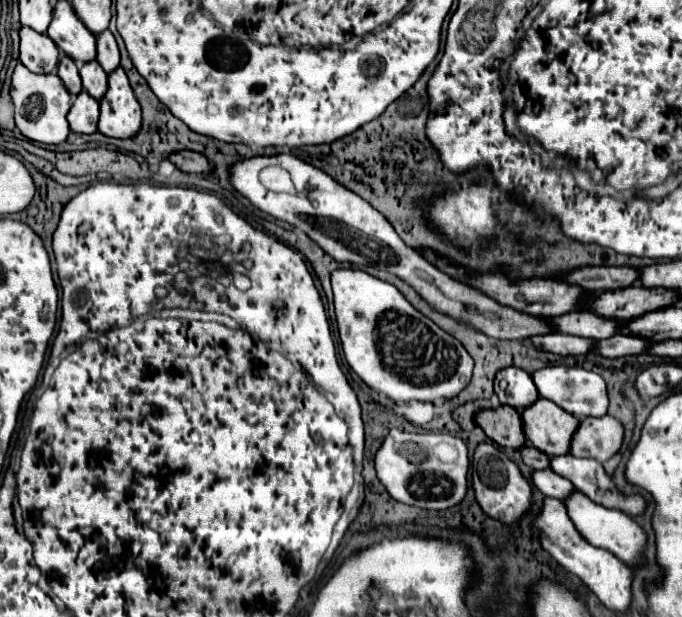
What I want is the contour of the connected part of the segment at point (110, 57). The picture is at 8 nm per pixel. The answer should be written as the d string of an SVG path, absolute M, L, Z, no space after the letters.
M104 30L96 36L96 60L100 62L100 66L106 72L112 72L114 68L120 66L120 52L118 52L118 44L112 36L110 30Z

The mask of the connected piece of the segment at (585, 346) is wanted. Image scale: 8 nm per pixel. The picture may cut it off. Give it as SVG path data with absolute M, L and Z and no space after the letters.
M550 334L550 336L532 336L528 338L532 342L532 346L536 346L538 350L544 352L554 352L560 356L568 356L568 354L588 354L594 340L586 340L586 338L576 338L576 336L566 336L566 334Z

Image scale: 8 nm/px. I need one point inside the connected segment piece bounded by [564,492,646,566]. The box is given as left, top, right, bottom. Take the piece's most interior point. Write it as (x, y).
(615, 531)

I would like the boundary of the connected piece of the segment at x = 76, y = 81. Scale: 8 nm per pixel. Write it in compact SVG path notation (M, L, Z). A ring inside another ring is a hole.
M62 56L60 64L58 64L58 76L62 78L64 86L68 88L70 94L78 94L82 92L82 80L78 74L78 66L70 56Z

